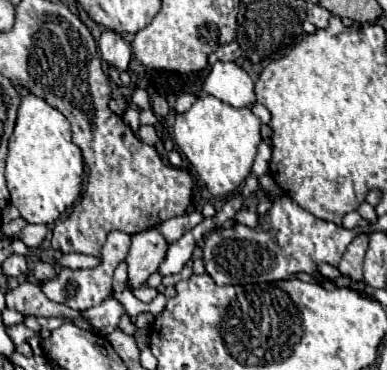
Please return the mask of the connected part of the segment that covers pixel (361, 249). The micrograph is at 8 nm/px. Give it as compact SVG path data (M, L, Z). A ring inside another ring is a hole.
M367 234L355 236L355 244L347 246L347 250L341 258L339 270L345 276L349 276L351 280L357 280L357 282L363 280L363 258L365 258L367 248L369 248L369 236Z

